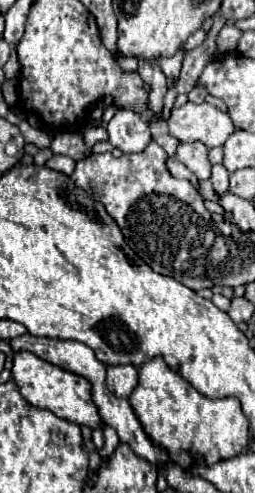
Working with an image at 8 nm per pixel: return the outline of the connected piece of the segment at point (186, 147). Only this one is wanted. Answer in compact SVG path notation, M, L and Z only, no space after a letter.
M190 142L190 144L180 144L176 158L196 174L198 180L208 180L210 178L210 162L208 162L208 148L202 142Z

